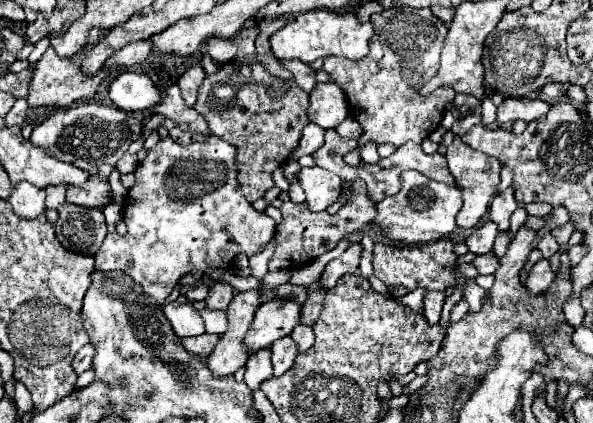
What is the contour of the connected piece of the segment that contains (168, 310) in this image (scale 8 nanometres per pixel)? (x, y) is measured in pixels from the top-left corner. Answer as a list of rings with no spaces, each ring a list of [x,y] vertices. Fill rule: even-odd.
[[[172,302],[163,307],[163,312],[170,318],[172,329],[180,338],[204,334],[204,322],[202,322],[198,310],[192,308],[192,304]]]

